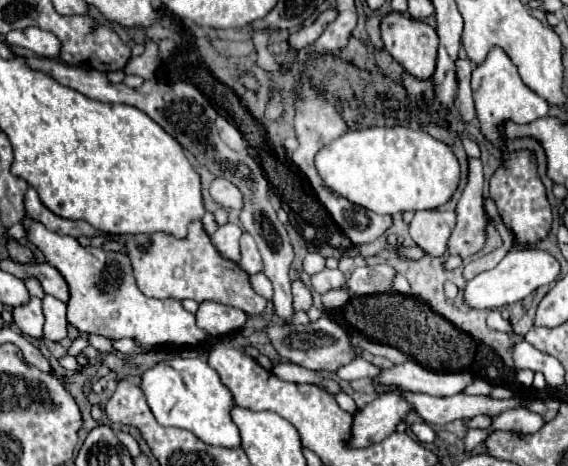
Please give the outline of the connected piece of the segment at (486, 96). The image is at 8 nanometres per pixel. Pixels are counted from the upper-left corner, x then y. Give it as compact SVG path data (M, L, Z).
M494 48L488 54L486 62L476 66L476 70L472 72L472 92L474 92L474 104L476 104L480 132L488 142L492 142L494 148L500 148L504 142L504 136L502 136L504 122L530 124L538 118L548 116L548 110L550 110L548 102L544 98L540 98L538 94L534 94L520 80L516 66L512 64L512 60L508 58L508 54L502 48Z

